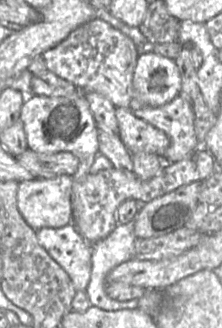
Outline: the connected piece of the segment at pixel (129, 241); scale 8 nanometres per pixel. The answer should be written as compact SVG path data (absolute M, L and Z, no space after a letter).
M134 223L118 224L104 239L94 243L91 249L91 273L85 290L90 306L105 311L135 309L138 299L118 301L106 294L106 276L116 266L133 258Z

